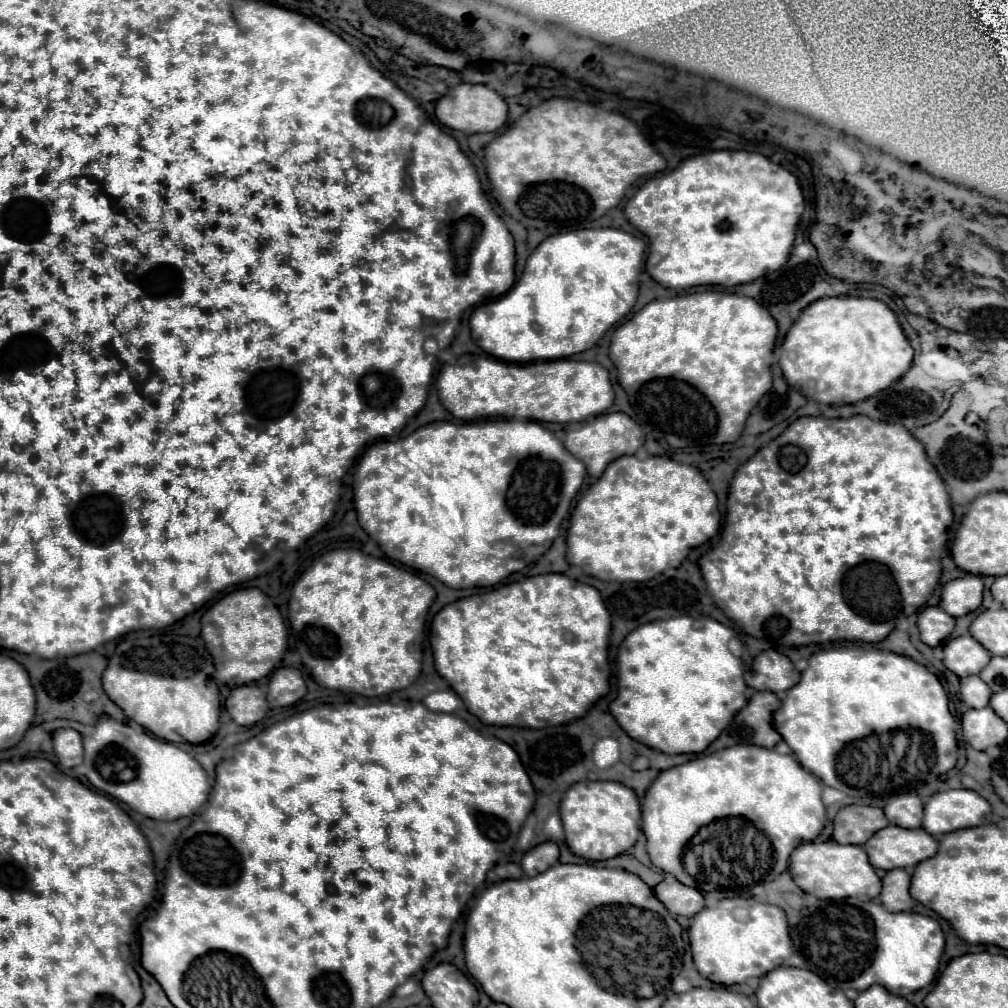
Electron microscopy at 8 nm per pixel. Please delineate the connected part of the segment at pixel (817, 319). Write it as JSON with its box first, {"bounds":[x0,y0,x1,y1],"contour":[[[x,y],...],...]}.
{"bounds":[779,296,913,404],"contour":[[[839,296],[813,302],[793,322],[779,348],[779,366],[787,384],[821,404],[855,404],[871,398],[897,382],[909,370],[911,360],[913,348],[905,338],[897,316],[887,308],[887,304],[873,298]]]}

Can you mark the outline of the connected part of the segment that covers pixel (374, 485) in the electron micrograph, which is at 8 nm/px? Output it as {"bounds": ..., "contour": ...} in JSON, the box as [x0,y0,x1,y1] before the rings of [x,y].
{"bounds":[353,422,583,588],"contour":[[[433,422],[407,438],[369,444],[353,474],[353,502],[361,528],[391,560],[435,576],[451,588],[487,588],[549,550],[583,478],[583,462],[540,422]]]}

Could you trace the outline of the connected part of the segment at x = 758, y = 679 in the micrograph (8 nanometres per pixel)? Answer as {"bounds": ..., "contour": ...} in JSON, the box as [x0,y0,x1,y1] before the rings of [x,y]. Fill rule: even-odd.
{"bounds":[745,650,801,692],"contour":[[[777,650],[761,652],[753,660],[753,666],[745,672],[747,686],[769,692],[785,692],[795,686],[799,678],[801,674],[795,670],[793,662]]]}

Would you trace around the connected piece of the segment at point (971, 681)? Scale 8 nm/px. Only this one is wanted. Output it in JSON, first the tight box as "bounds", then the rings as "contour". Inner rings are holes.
{"bounds":[959,676,991,708],"contour":[[[979,676],[963,678],[959,692],[961,692],[961,700],[969,708],[985,708],[989,704],[989,698],[991,698],[989,686]]]}

